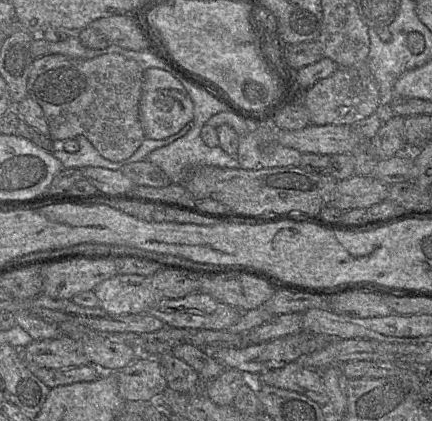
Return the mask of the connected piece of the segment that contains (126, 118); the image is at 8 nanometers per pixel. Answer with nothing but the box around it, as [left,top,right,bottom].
[27,54,146,162]

